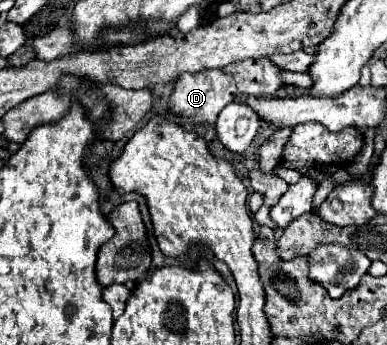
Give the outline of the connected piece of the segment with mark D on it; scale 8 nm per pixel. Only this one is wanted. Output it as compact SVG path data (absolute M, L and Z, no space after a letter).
M207 69L207 71L199 71L199 73L185 73L175 81L175 89L171 95L171 103L173 103L173 113L185 119L191 119L195 123L215 123L217 121L217 113L229 105L237 95L237 87L235 81L229 73L225 73L223 69Z

